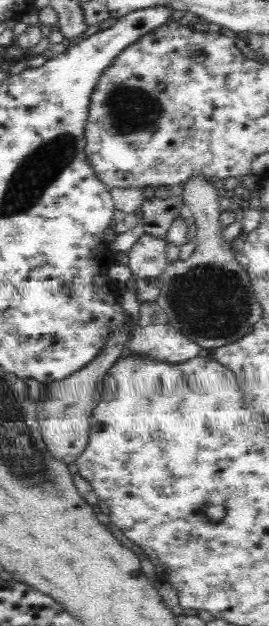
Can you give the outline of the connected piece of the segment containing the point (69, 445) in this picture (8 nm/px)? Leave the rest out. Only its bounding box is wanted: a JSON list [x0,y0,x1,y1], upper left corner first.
[38,320,138,464]

